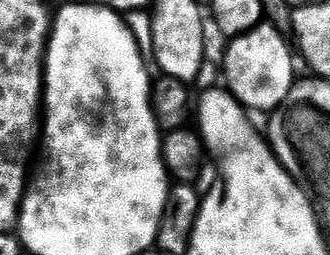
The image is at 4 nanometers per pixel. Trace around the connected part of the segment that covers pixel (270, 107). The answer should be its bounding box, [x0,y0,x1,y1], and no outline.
[223,23,297,115]

